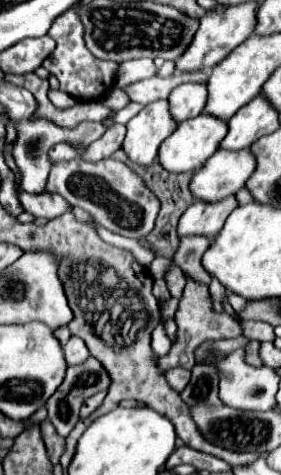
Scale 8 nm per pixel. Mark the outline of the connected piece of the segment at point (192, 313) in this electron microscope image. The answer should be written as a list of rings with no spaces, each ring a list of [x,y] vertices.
[[[187,279],[179,309],[175,313],[175,323],[179,327],[177,331],[177,341],[171,347],[169,355],[159,359],[159,365],[163,371],[171,369],[171,367],[183,367],[183,369],[191,369],[195,365],[195,347],[199,347],[203,341],[207,339],[231,339],[231,337],[239,337],[241,335],[241,325],[237,319],[233,319],[229,313],[217,313],[211,305],[211,297],[207,291],[207,285],[203,283],[195,283],[195,279]]]

